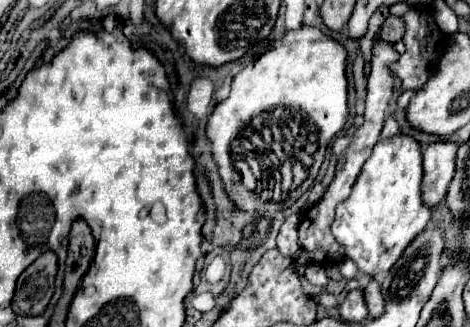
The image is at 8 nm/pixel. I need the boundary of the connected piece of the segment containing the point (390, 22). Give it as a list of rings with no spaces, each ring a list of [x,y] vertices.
[[[388,16],[378,30],[378,36],[388,42],[400,42],[404,36],[404,20],[400,16]]]

